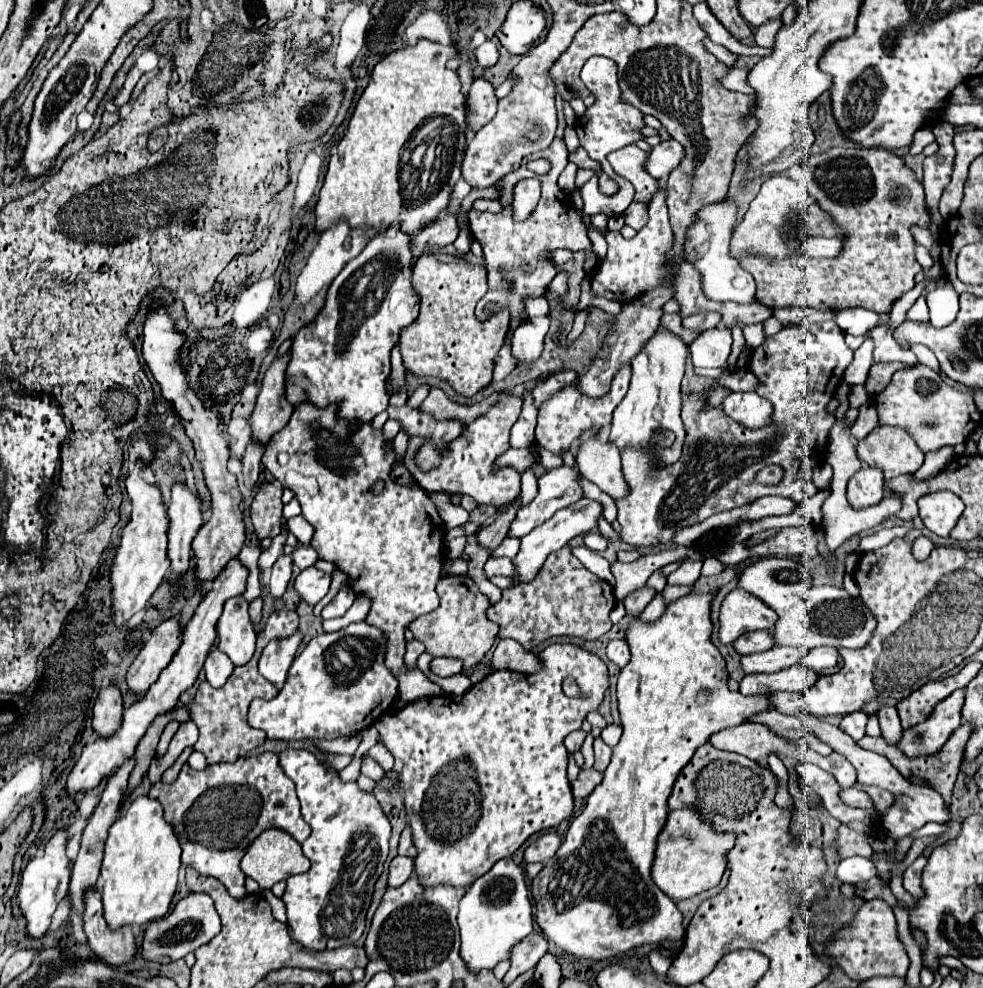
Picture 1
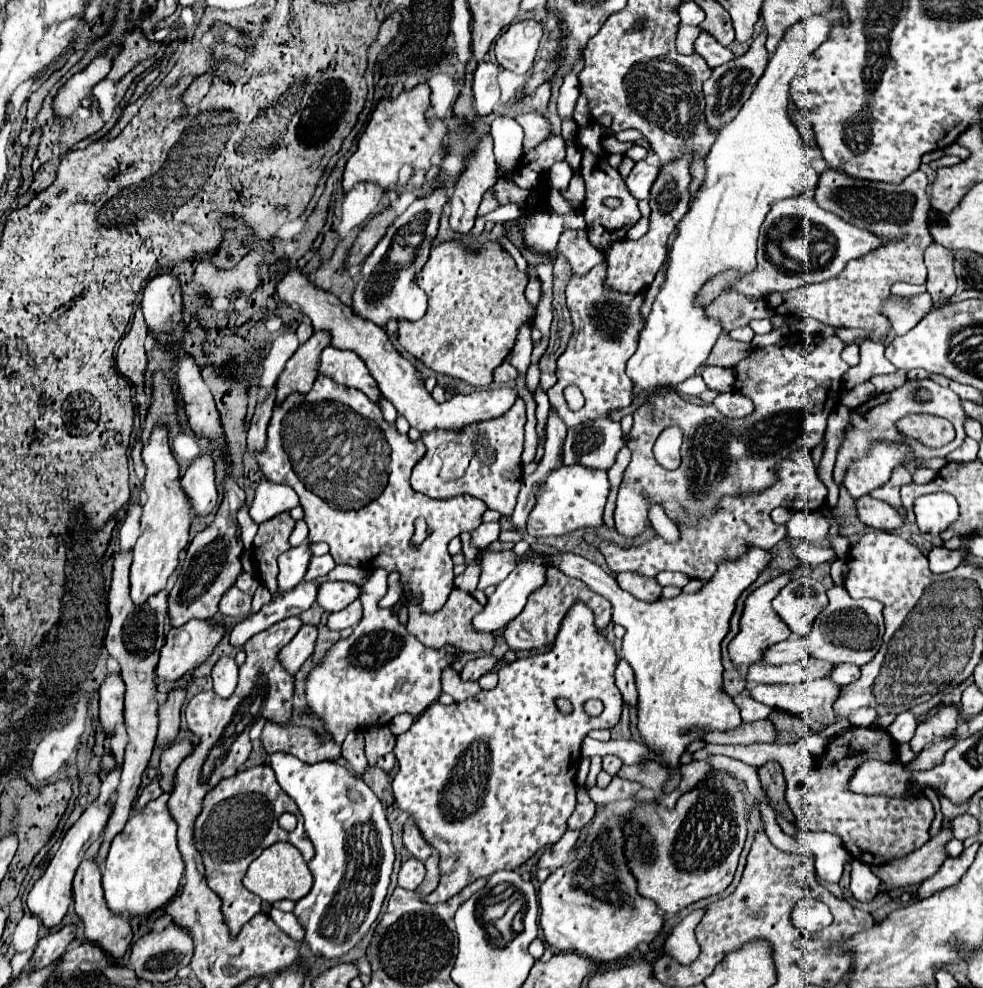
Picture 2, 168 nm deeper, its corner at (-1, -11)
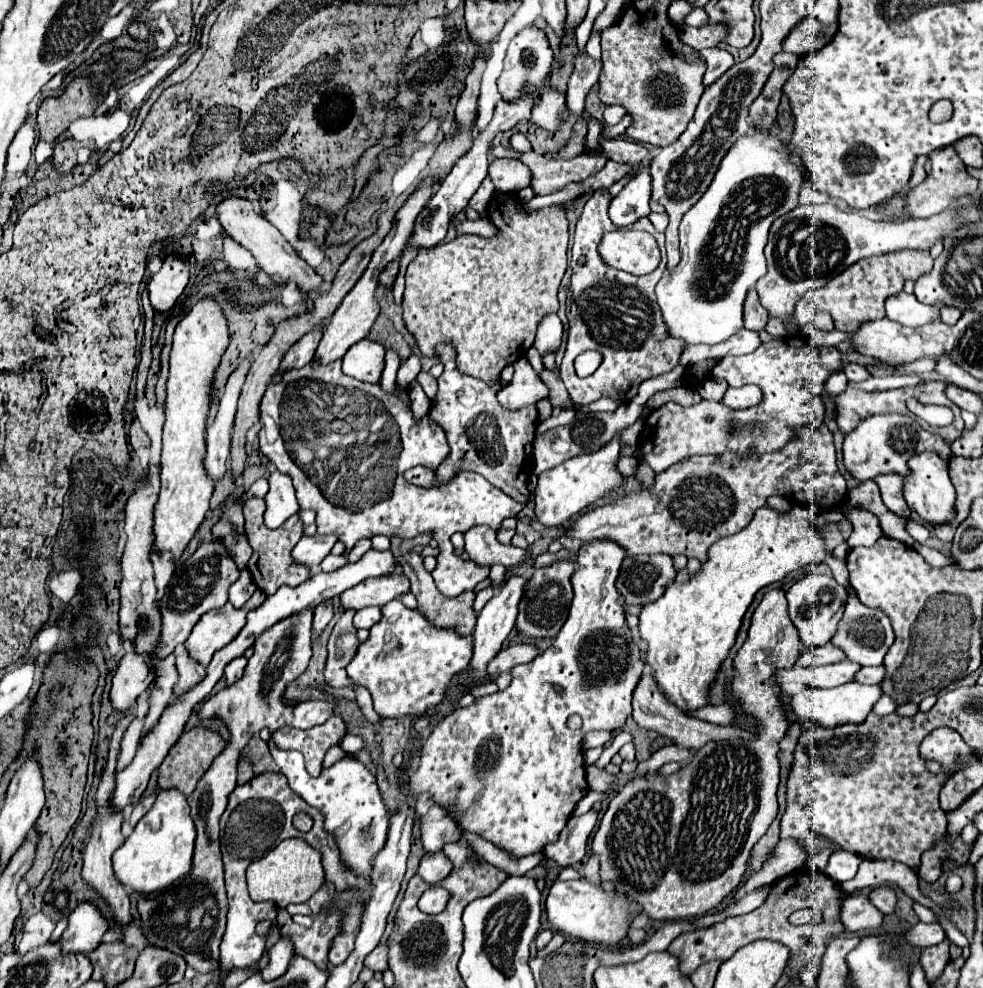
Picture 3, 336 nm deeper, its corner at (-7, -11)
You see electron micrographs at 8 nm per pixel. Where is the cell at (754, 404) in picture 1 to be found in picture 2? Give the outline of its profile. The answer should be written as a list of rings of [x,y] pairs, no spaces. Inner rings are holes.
[[[729,391],[729,393],[719,393],[715,397],[715,407],[725,415],[725,417],[745,417],[755,411],[755,405],[751,399],[747,399],[739,391]]]

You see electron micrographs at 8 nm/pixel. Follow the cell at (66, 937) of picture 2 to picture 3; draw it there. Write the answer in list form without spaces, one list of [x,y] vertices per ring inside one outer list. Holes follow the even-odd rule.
[[[81,903],[69,915],[69,925],[63,931],[59,945],[61,953],[91,953],[107,931],[107,921],[91,903]]]

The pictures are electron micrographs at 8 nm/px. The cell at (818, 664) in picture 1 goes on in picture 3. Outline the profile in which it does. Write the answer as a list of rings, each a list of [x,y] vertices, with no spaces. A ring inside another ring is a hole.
[[[879,665],[879,667],[863,667],[855,673],[855,681],[857,683],[881,683],[885,675],[885,669]]]

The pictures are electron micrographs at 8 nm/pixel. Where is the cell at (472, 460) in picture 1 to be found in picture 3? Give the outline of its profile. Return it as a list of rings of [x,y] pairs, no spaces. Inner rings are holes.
[[[441,345],[439,359],[445,371],[439,377],[439,391],[431,401],[429,419],[445,431],[451,451],[437,469],[415,467],[405,473],[405,479],[413,485],[429,489],[433,485],[447,485],[447,481],[451,481],[461,471],[473,471],[483,475],[493,487],[501,489],[503,493],[525,505],[529,501],[527,483],[533,469],[531,445],[539,423],[537,407],[509,411],[495,399],[495,393],[501,387],[499,381],[485,383],[481,379],[459,373],[453,363],[453,349],[445,349],[445,345]]]

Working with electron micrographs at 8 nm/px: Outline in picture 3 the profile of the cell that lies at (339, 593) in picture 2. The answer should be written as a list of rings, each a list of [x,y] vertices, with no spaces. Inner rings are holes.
[[[403,573],[389,577],[371,577],[341,593],[341,605],[345,609],[363,609],[369,605],[385,605],[385,601],[397,599],[401,593],[409,591],[409,579]]]

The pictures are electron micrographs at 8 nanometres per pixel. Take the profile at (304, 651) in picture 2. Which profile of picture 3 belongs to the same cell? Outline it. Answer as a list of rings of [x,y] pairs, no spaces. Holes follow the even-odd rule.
[[[325,601],[325,605],[317,605],[317,609],[313,611],[313,639],[317,639],[325,631],[331,619],[333,619],[331,601]]]

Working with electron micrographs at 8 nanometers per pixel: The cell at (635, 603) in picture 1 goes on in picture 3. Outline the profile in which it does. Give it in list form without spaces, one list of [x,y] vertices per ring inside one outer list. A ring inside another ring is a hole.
[[[665,555],[625,557],[617,579],[617,589],[627,605],[645,605],[655,601],[673,583],[673,559]]]

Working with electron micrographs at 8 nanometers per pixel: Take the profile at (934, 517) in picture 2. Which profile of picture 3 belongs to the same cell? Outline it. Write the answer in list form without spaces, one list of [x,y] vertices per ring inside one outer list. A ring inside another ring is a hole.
[[[921,453],[909,461],[911,477],[905,477],[905,501],[907,505],[929,525],[937,527],[949,523],[955,517],[955,487],[949,481],[947,465],[935,453]]]

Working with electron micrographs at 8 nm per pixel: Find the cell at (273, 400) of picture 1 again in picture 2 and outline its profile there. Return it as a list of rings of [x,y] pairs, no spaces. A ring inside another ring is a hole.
[[[315,331],[315,333],[311,335],[311,339],[309,339],[307,343],[303,343],[303,345],[295,351],[295,355],[287,361],[283,373],[281,373],[279,379],[277,379],[277,401],[283,401],[291,391],[307,393],[307,391],[311,389],[313,381],[317,379],[315,369],[319,367],[319,353],[321,353],[325,347],[329,347],[329,345],[331,345],[331,335],[329,335],[327,331]]]

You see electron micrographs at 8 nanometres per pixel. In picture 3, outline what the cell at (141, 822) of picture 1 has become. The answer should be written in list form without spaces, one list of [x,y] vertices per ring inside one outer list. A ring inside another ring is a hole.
[[[161,789],[149,813],[135,825],[133,833],[113,853],[115,877],[129,893],[151,895],[163,891],[191,871],[193,843],[195,843],[195,825],[189,815],[185,795],[177,793],[175,789],[173,791]]]

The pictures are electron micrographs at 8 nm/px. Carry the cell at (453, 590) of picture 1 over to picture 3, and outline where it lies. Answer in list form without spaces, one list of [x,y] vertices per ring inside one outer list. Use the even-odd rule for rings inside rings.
[[[423,533],[423,535],[419,535],[419,537],[407,539],[407,541],[397,541],[397,539],[393,537],[393,539],[391,539],[391,553],[397,557],[397,561],[401,561],[403,573],[409,577],[409,581],[411,581],[411,591],[413,591],[415,597],[417,597],[417,603],[419,603],[417,609],[425,615],[425,619],[427,619],[433,627],[437,627],[437,629],[455,629],[455,633],[467,637],[467,635],[473,633],[475,621],[477,621],[477,613],[475,613],[475,609],[473,609],[475,593],[473,593],[473,591],[465,591],[465,593],[461,593],[461,595],[457,595],[457,597],[453,597],[453,599],[441,597],[441,593],[437,591],[437,587],[435,587],[435,583],[433,583],[431,573],[427,573],[427,571],[423,569],[423,555],[417,553],[417,551],[413,551],[413,547],[417,547],[417,545],[425,547],[429,541],[431,541],[431,535],[429,535],[429,533]]]

